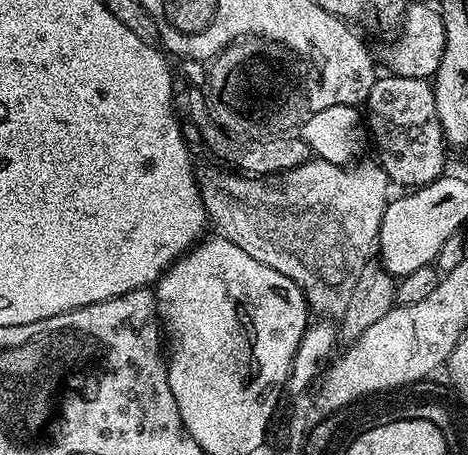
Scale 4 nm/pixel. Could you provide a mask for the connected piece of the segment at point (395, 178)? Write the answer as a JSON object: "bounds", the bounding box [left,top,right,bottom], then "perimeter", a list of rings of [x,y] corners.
{"bounds":[364,75,448,187],"perimeter":[[[393,75],[379,76],[372,91],[368,91],[368,99],[364,102],[364,120],[368,126],[372,145],[378,148],[377,160],[383,171],[395,186],[417,187],[427,185],[443,176],[446,165],[448,146],[442,134],[442,124],[436,111],[436,95],[433,84],[425,77],[396,77]]]}

